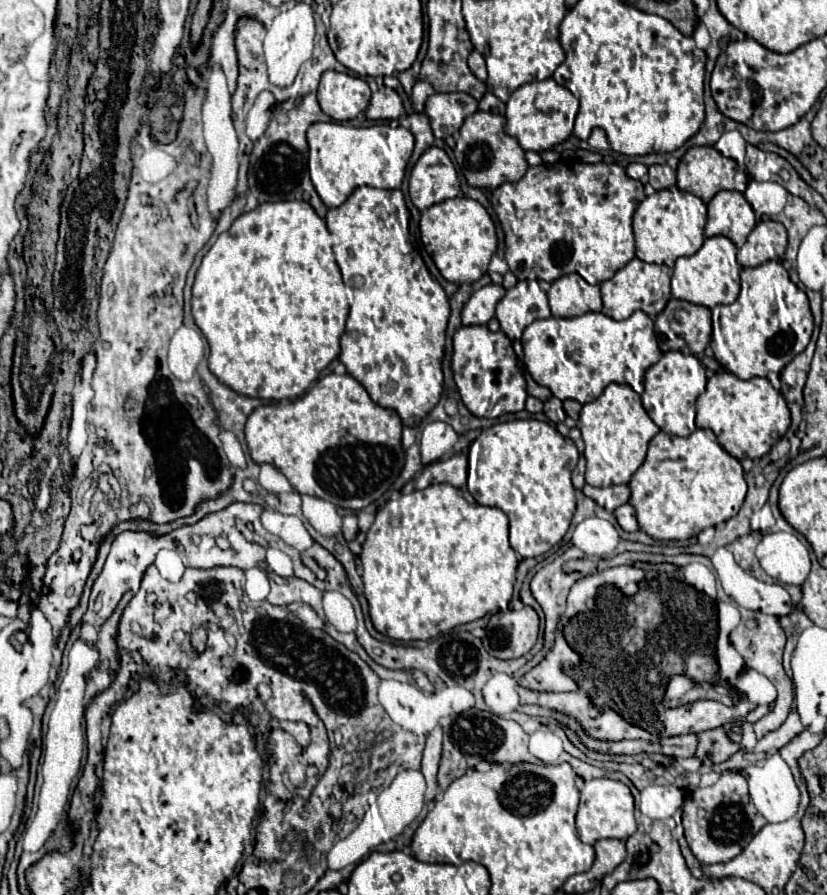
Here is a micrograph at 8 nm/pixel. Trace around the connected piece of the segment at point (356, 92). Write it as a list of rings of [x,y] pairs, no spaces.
[[[326,71],[318,87],[318,103],[336,121],[350,121],[368,107],[370,87],[360,77]]]

